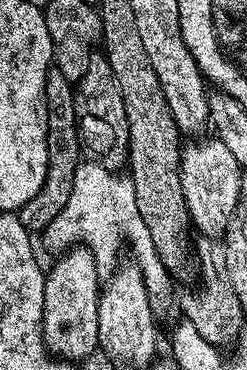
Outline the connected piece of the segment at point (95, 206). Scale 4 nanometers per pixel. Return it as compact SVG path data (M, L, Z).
M82 160L75 171L75 187L71 187L71 199L67 199L67 207L51 219L51 223L43 230L45 245L60 255L75 245L86 245L97 264L98 274L108 275L117 268L121 253L121 240L126 237L133 248L132 260L136 261L147 287L149 306L157 319L169 317L175 313L175 297L173 301L173 283L171 274L155 251L155 243L151 243L151 231L143 223L139 215L139 207L135 207L135 187L133 178L120 172L97 164L96 161Z

